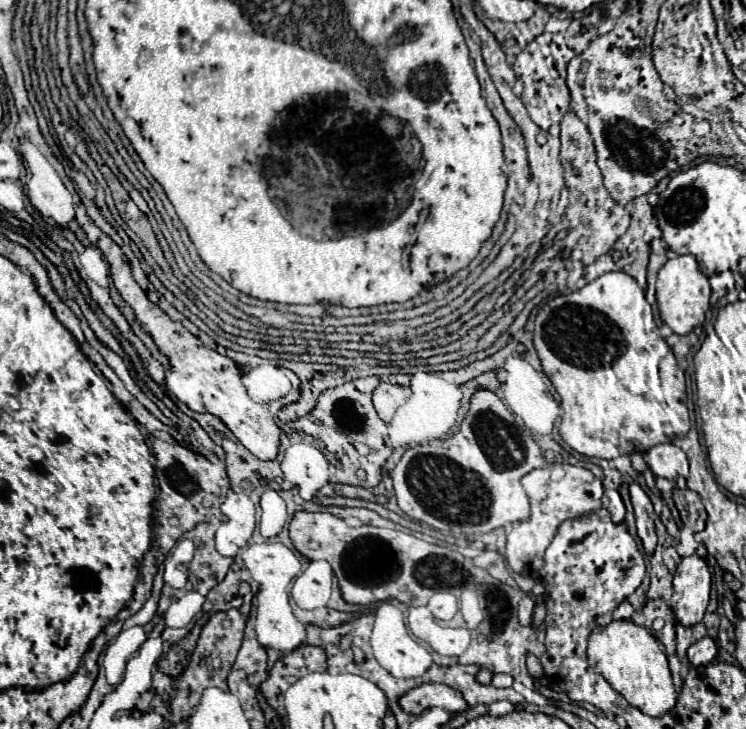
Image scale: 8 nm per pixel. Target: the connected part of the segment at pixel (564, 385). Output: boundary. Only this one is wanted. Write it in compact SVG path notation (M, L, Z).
M606 272L576 292L548 300L536 316L534 346L542 360L544 374L560 394L560 406L564 412L560 436L576 452L588 458L612 460L630 452L642 454L656 444L688 433L690 419L684 372L678 368L671 348L654 324L652 308L644 298L644 290L630 274Z

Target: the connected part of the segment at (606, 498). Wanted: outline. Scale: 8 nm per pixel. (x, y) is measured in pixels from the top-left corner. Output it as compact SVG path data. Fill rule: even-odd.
M604 490L602 506L610 512L614 522L624 522L626 508L624 508L624 502L622 502L622 498L620 498L620 494L616 490Z

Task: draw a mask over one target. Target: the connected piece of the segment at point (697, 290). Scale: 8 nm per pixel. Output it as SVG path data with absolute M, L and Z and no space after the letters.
M676 256L668 260L656 280L656 300L660 318L670 326L674 334L688 334L705 322L706 310L710 308L711 287L708 278L700 272L694 256Z

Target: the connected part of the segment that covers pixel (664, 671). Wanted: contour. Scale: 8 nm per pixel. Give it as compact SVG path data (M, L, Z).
M630 620L610 622L604 628L596 628L588 640L590 666L600 672L610 686L628 698L666 698L666 712L676 706L678 690L672 682L668 660L660 642L642 626Z

